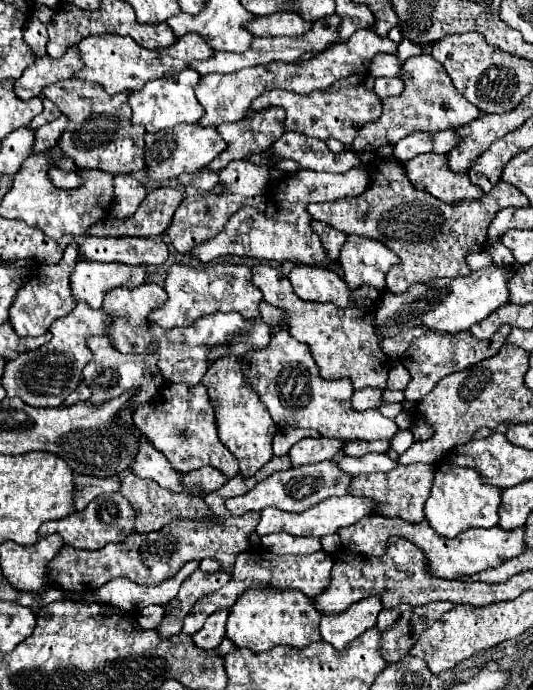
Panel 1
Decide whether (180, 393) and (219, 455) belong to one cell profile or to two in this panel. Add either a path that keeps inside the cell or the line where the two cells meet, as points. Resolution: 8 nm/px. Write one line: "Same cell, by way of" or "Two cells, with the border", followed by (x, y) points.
Same cell, by way of (185, 414)

